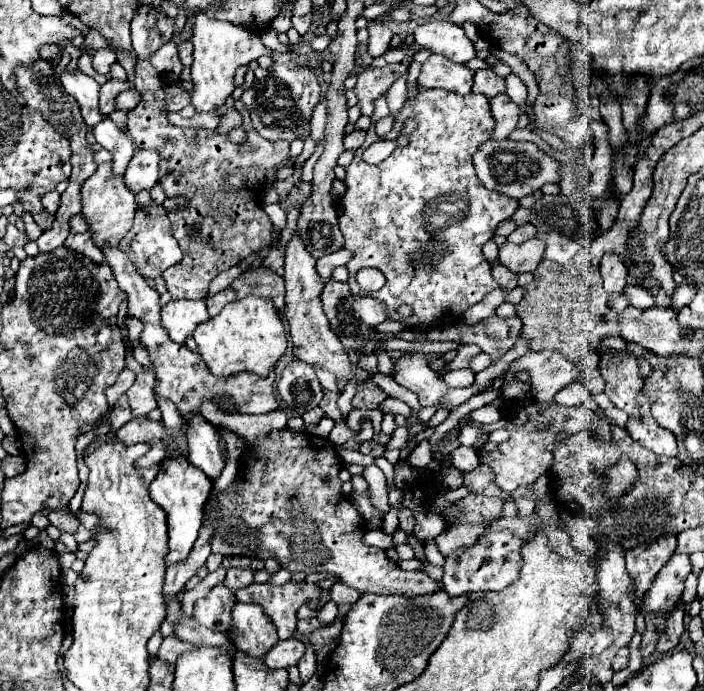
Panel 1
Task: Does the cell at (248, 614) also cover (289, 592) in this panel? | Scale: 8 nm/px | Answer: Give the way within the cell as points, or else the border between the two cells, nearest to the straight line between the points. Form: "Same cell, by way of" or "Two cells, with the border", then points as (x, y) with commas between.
Two cells, with the border (237, 602), (253, 603), (259, 605), (264, 610), (265, 616), (268, 616), (270, 618), (270, 621), (274, 624), (279, 640)

